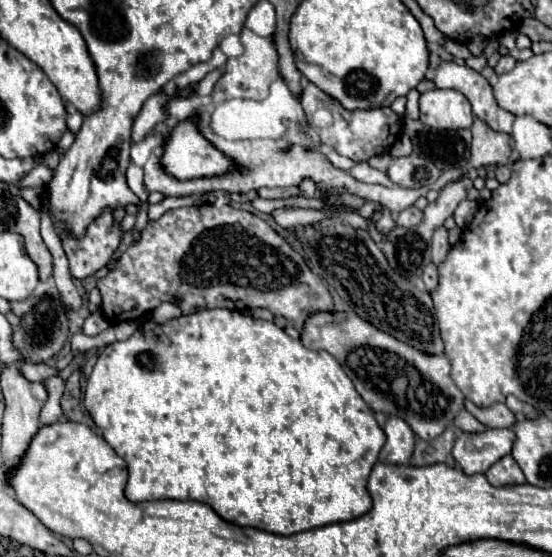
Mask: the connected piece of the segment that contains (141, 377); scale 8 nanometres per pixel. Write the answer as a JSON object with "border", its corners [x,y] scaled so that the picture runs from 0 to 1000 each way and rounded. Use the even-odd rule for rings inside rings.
{"border":[[[368,555],[346,566],[310,573],[274,594],[248,591],[226,612],[194,619],[183,630],[161,673],[150,724],[172,763],[187,774],[190,792],[219,824],[230,824],[234,860],[226,874],[226,892],[241,903],[284,896],[335,899],[342,892],[353,899],[371,899],[393,921],[400,921],[408,935],[422,935],[426,943],[458,943],[462,950],[480,950],[502,961],[531,961],[611,935],[636,935],[639,928],[654,928],[654,921],[668,917],[668,885],[661,871],[676,835],[683,831],[690,799],[697,795],[694,770],[683,763],[672,731],[643,702],[639,684],[629,677],[618,652],[603,637],[596,637],[592,630],[563,630],[549,623],[542,609],[524,605],[509,587],[491,576],[458,573],[451,566],[437,566],[433,558],[415,555]]]}

